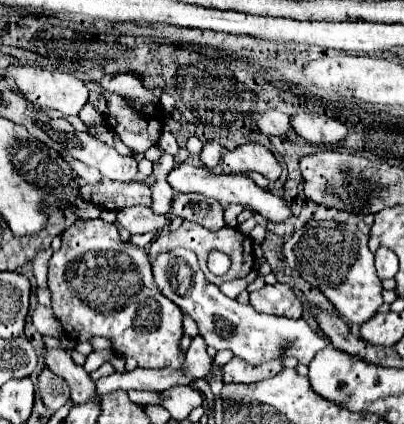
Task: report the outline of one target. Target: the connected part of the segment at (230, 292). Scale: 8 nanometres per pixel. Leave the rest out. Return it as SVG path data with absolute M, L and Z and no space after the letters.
M258 269L256 271L252 271L246 279L240 279L240 281L230 281L230 283L222 283L220 285L220 291L224 293L224 295L228 295L228 297L236 297L242 289L246 289L246 285L254 279L258 275Z

